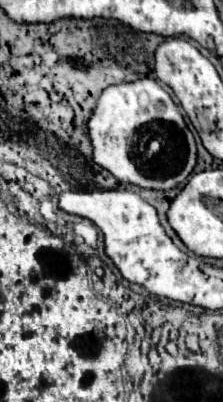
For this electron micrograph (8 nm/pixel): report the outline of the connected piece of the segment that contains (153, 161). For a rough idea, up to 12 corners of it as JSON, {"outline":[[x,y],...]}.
{"outline":[[156,81],[104,89],[88,121],[94,163],[170,191],[196,141]]}

